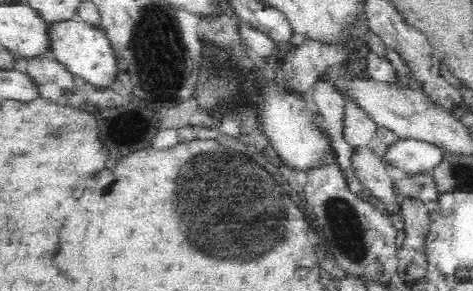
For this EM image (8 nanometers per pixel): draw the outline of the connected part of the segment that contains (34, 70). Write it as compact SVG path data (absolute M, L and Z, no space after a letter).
M47 52L41 58L25 61L27 63L25 73L31 76L39 86L51 82L51 84L57 84L65 95L76 92L73 75L61 64L60 60L56 59L53 52Z

